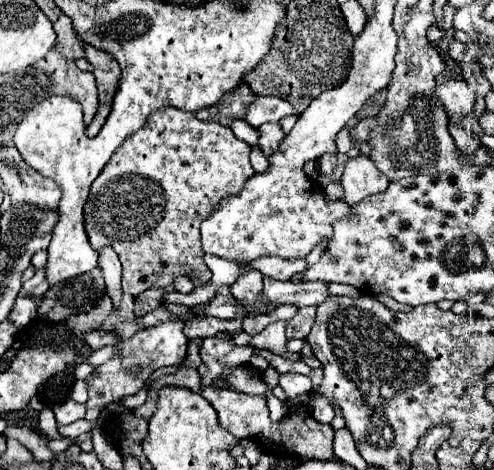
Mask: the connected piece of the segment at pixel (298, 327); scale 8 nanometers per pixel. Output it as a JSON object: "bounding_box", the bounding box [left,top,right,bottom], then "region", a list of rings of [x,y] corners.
{"bounding_box":[285,306,317,340],"region":[[[307,306],[307,308],[299,308],[297,314],[285,322],[285,328],[287,328],[287,340],[295,340],[295,338],[301,338],[305,340],[311,332],[311,326],[315,322],[315,312],[317,312],[317,306]]]}

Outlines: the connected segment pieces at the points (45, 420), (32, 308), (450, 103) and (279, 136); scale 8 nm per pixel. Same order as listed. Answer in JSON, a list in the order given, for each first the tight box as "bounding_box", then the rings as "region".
[{"bounding_box":[38,408,63,440],"region":[[[44,408],[39,412],[38,429],[46,435],[50,440],[63,439],[56,425],[56,420],[53,411],[50,408]]]},{"bounding_box":[9,296,37,326],"region":[[[19,296],[15,306],[13,306],[13,312],[9,314],[11,322],[15,322],[17,326],[27,326],[35,320],[37,316],[37,300],[33,296]]]},{"bounding_box":[435,78,475,126],"region":[[[447,78],[435,84],[435,92],[439,92],[439,100],[443,102],[443,106],[449,112],[453,112],[449,122],[453,126],[463,126],[461,120],[465,114],[473,112],[473,102],[475,102],[469,84],[463,78]]]},{"bounding_box":[259,122,287,156],"region":[[[275,122],[275,124],[263,124],[263,126],[259,126],[259,130],[261,130],[259,148],[267,156],[271,156],[275,152],[275,148],[279,148],[279,144],[283,142],[283,136],[287,136],[287,134],[283,132],[283,128],[281,128],[279,122]]]}]

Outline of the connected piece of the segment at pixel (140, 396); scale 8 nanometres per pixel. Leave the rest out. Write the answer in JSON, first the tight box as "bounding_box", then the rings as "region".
{"bounding_box":[121,386,147,408],"region":[[[143,386],[137,394],[133,394],[133,396],[125,398],[121,404],[125,404],[127,408],[137,408],[137,406],[141,406],[145,400],[147,400],[147,386]]]}

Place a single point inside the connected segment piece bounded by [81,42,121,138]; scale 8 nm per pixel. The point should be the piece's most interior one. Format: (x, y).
(106, 67)

